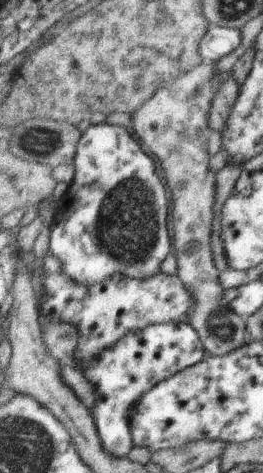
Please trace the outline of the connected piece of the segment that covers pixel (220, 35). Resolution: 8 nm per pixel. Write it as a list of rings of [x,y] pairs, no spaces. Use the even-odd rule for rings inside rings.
[[[212,24],[212,29],[201,41],[200,53],[205,61],[214,63],[234,53],[244,41],[244,33],[240,28],[229,28]]]

